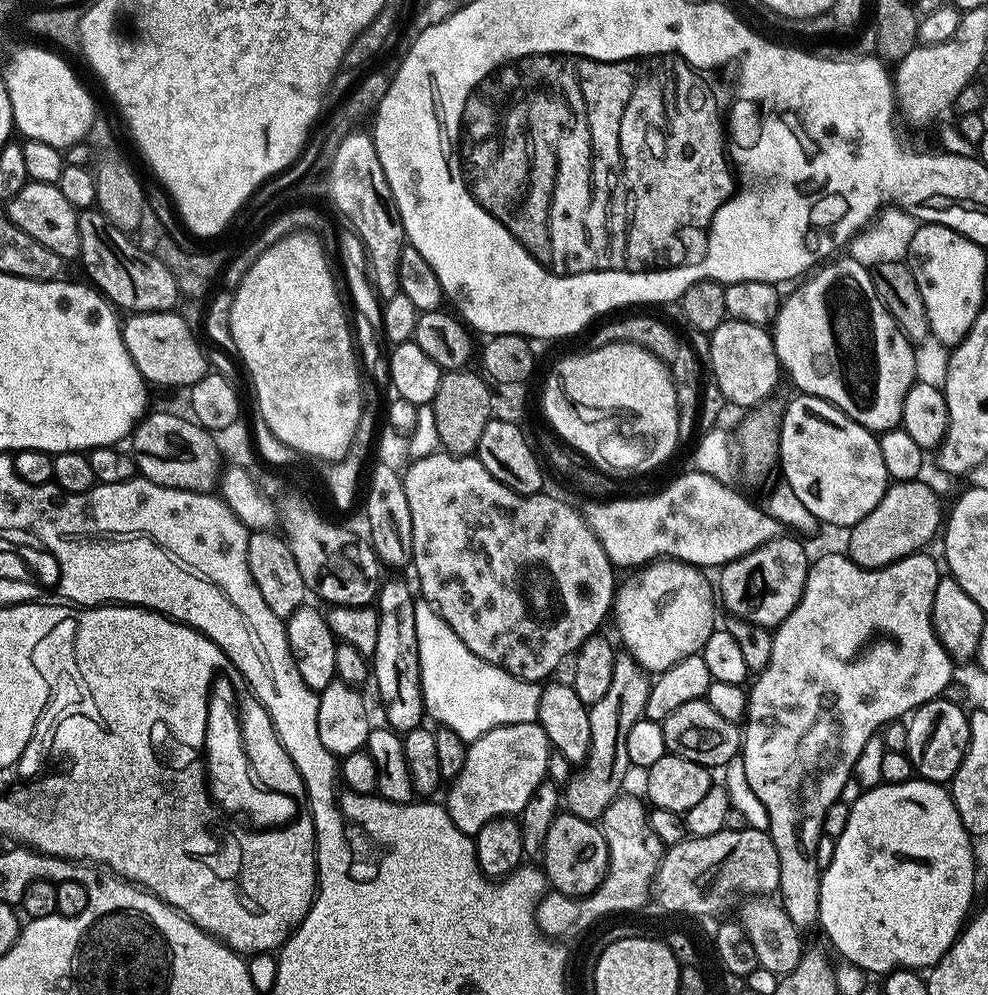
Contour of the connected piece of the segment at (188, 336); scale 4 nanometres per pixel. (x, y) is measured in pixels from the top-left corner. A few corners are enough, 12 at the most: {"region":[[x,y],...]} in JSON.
{"region":[[179,311],[123,321],[149,385],[187,390],[210,364]]}

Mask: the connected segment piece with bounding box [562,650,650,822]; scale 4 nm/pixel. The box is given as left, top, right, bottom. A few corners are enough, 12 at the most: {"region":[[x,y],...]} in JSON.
{"region":[[616,653],[610,690],[588,709],[590,750],[562,800],[599,821],[630,773],[626,738],[649,673]]}

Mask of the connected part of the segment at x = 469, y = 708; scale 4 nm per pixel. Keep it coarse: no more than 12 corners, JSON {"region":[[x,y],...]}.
{"region":[[414,606],[424,710],[465,742],[536,720],[541,685]]}

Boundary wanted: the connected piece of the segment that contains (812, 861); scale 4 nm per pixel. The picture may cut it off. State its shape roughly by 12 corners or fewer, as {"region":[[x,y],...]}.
{"region":[[927,551],[811,561],[742,728],[778,902],[872,736],[943,697]]}

